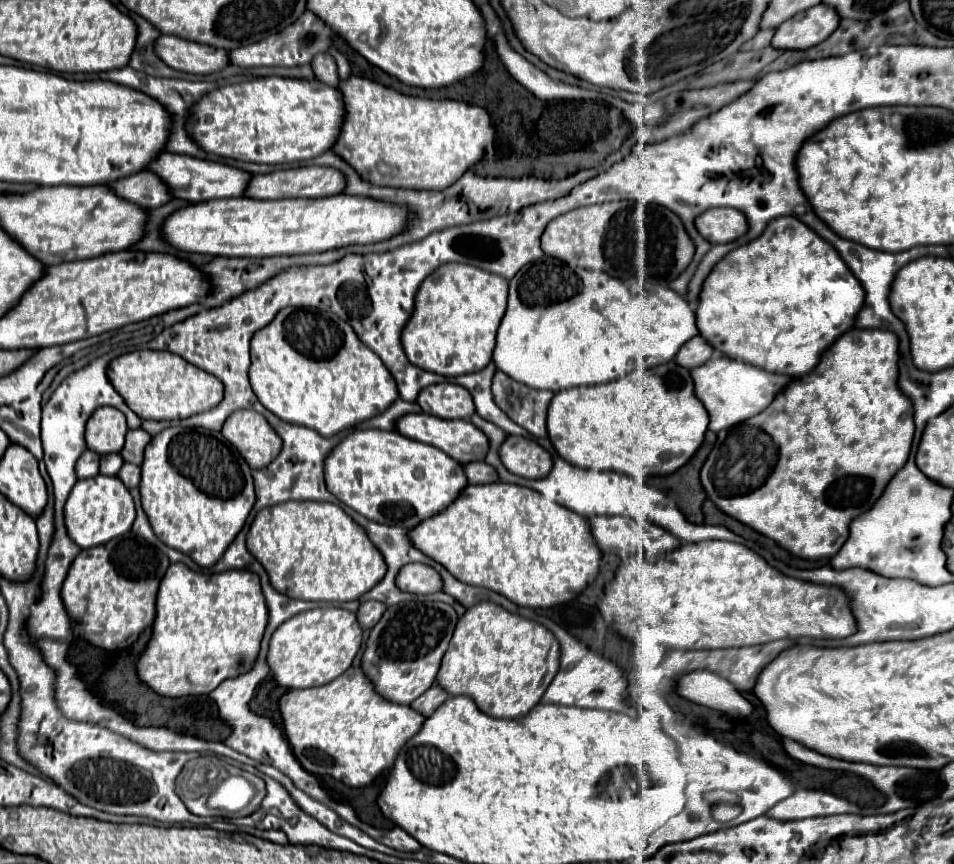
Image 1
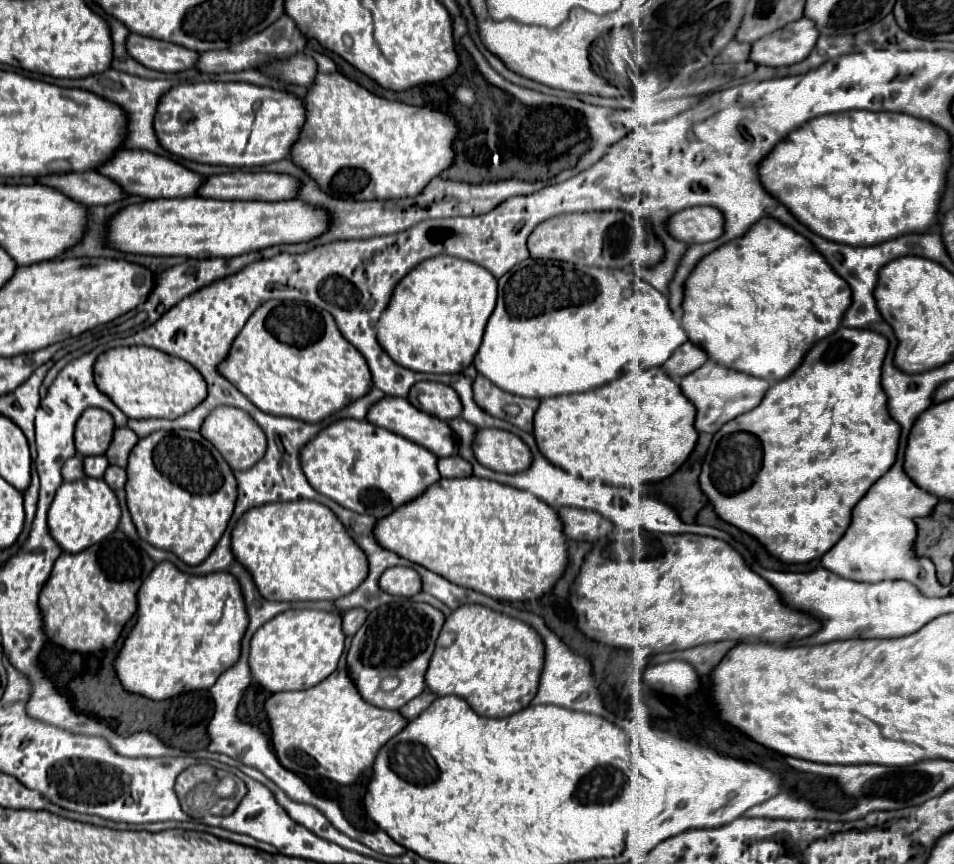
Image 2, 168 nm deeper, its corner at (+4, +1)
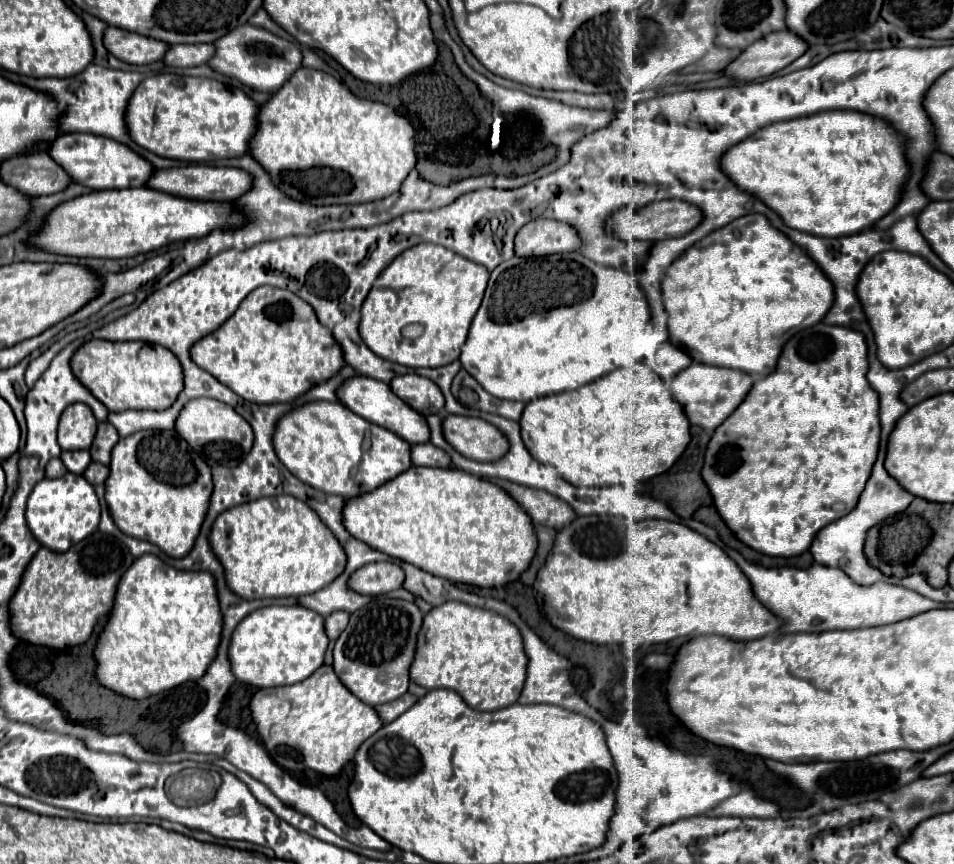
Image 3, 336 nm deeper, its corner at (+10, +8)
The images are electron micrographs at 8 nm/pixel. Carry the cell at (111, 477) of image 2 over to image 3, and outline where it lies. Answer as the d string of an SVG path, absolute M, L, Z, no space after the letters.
M90 463L90 465L88 465L88 471L84 473L84 477L86 477L92 485L104 483L104 481L108 479L108 475L110 475L110 467L100 465L100 463Z

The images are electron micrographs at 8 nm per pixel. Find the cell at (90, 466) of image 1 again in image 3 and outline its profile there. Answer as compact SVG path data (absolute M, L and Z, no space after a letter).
M52 459L52 461L48 463L48 467L46 467L46 477L62 477L66 471L68 471L68 469L64 467L62 459Z

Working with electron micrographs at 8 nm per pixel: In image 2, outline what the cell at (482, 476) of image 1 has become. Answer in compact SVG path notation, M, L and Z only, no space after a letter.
M454 456L454 458L438 458L438 472L440 476L448 476L448 478L454 478L454 476L470 476L472 474L472 466L460 458L460 456Z

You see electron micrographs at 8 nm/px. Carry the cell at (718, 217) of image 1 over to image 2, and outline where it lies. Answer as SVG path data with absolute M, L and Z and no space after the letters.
M694 206L672 214L666 222L666 230L672 238L686 244L710 242L722 236L724 220L722 214L710 206Z

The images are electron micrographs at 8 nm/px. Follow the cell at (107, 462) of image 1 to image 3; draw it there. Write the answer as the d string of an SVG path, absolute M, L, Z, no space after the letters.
M64 451L62 457L64 459L64 465L70 473L84 473L86 467L90 465L90 451Z

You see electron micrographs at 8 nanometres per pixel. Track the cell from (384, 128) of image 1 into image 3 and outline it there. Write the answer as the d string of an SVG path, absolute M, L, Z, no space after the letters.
M300 67L292 79L262 105L260 133L252 139L250 155L268 169L272 181L276 181L286 195L292 195L292 199L316 205L368 203L388 197L392 191L400 191L406 175L416 167L416 127L394 107L360 99L336 77L318 69Z

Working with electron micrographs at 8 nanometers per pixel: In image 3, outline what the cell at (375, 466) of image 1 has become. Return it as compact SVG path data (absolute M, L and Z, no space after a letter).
M330 401L308 403L284 415L276 425L274 449L300 481L344 499L372 493L412 467L410 443L380 425L368 423L342 403Z

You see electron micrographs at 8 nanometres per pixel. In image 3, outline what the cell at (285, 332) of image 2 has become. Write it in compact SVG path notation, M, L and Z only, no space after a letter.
M268 285L254 289L218 331L200 339L192 347L192 359L198 367L212 373L220 383L228 385L236 395L252 403L290 403L312 387L328 381L344 367L344 353L332 333L318 321L314 309L286 289L272 289Z

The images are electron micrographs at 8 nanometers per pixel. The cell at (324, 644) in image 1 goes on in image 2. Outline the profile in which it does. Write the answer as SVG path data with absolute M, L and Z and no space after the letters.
M286 610L260 626L250 640L250 674L268 692L306 690L330 676L344 650L342 618L322 610Z

